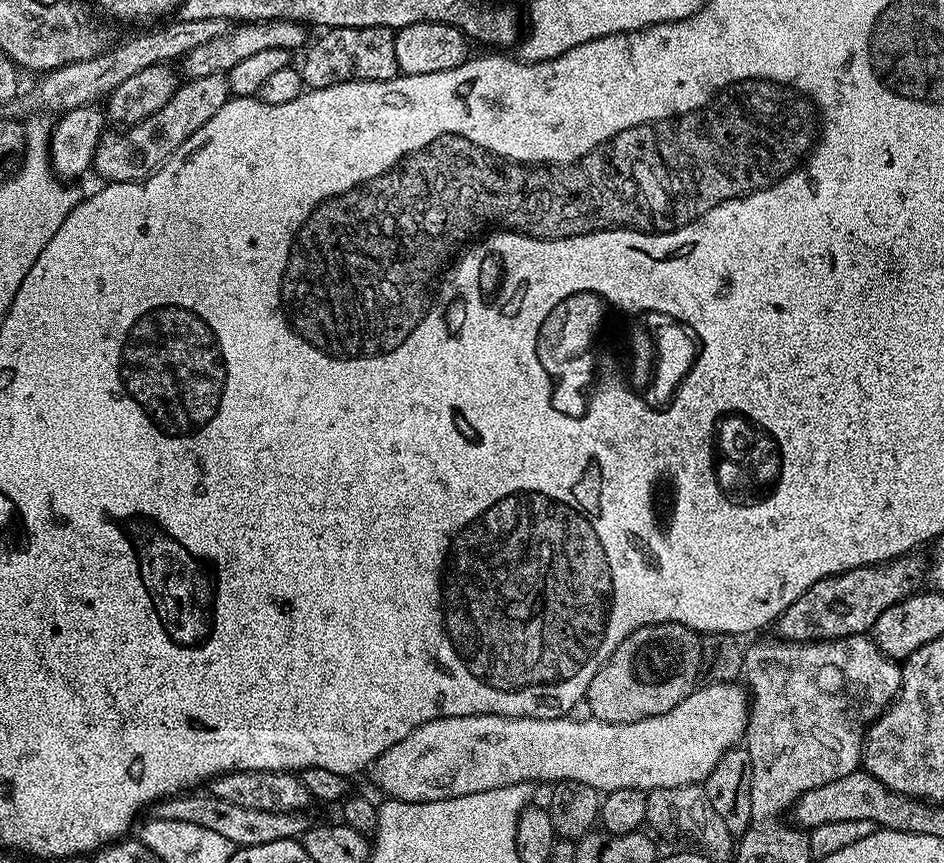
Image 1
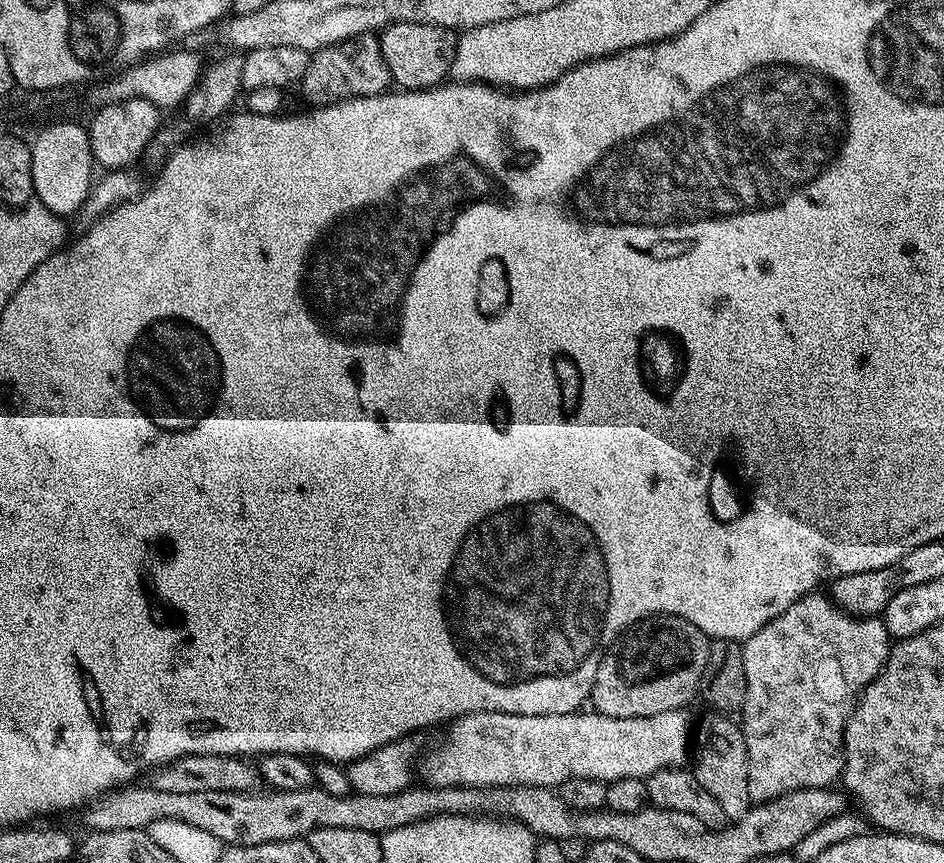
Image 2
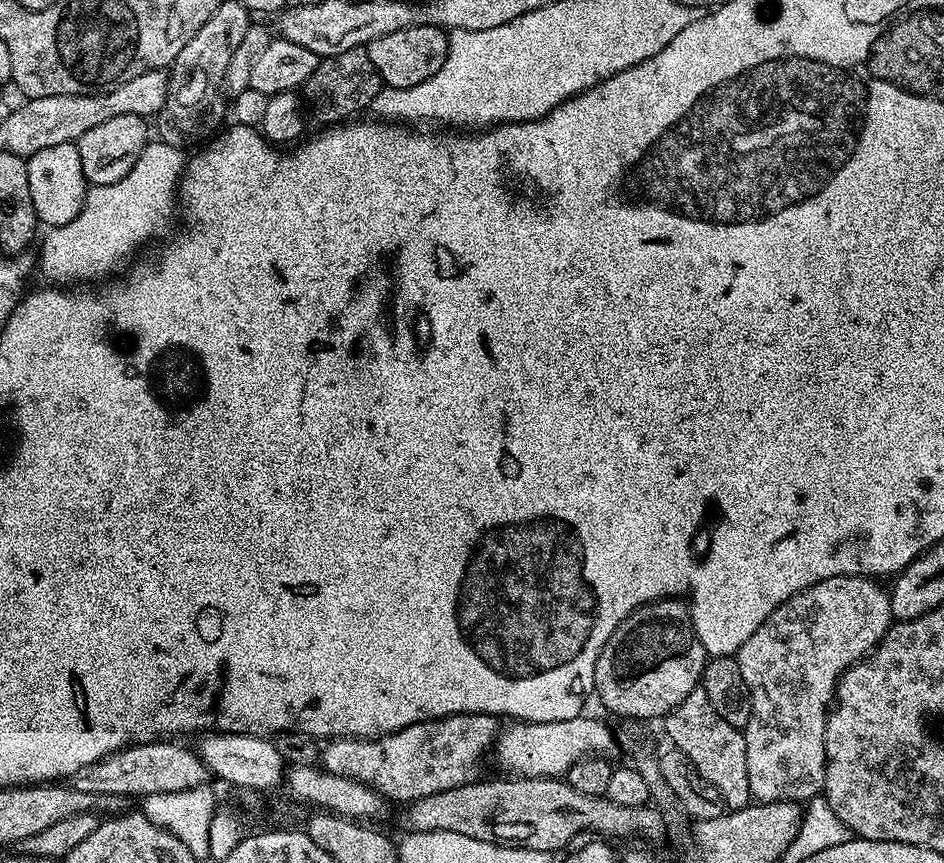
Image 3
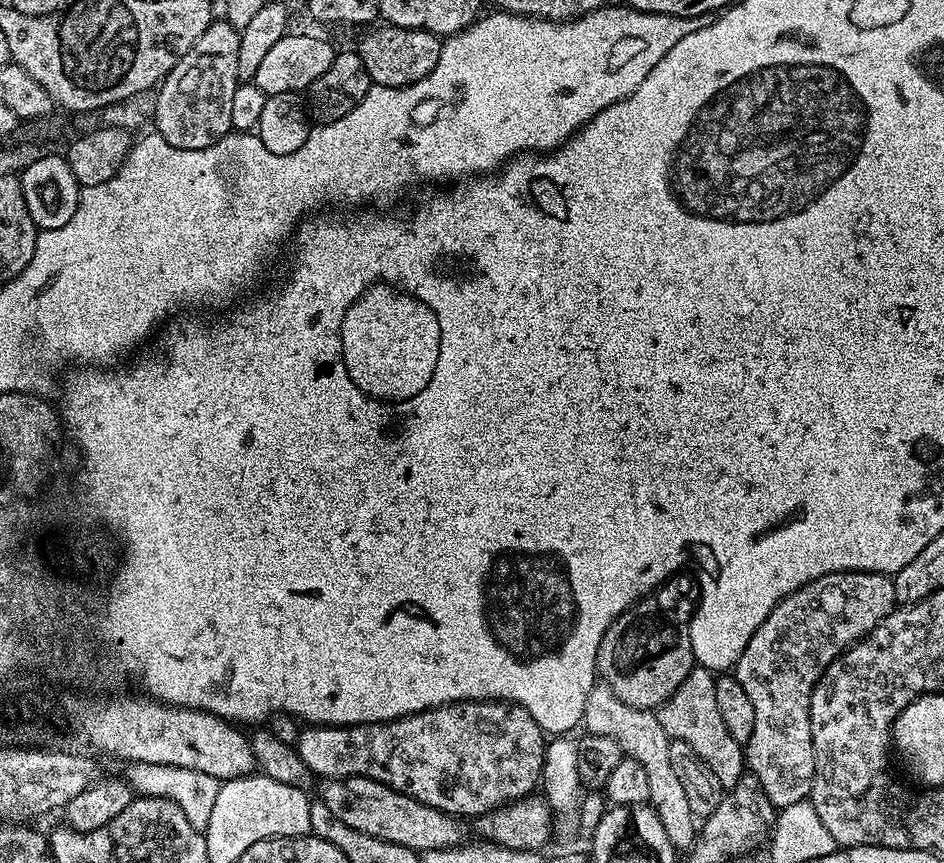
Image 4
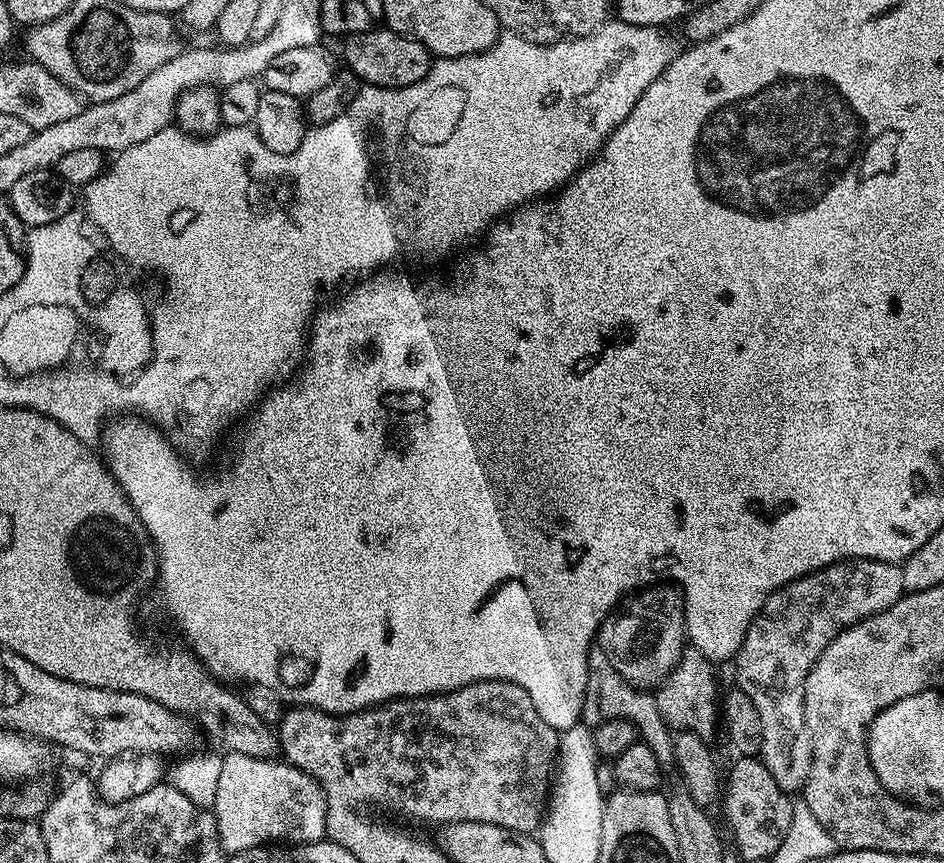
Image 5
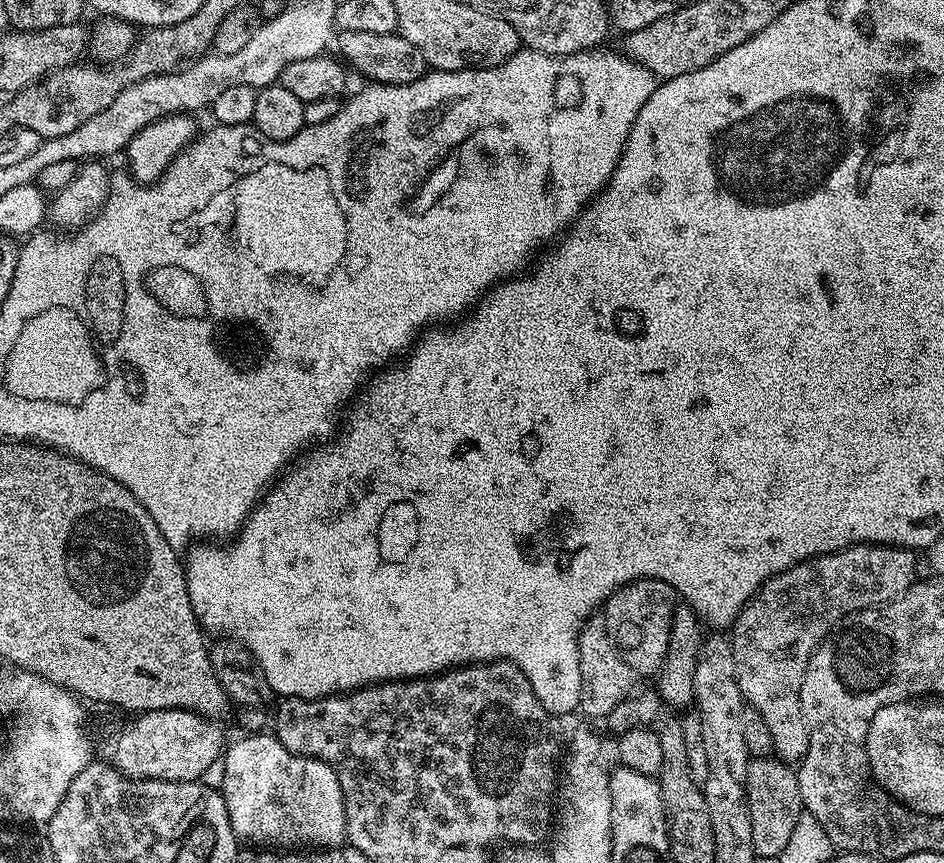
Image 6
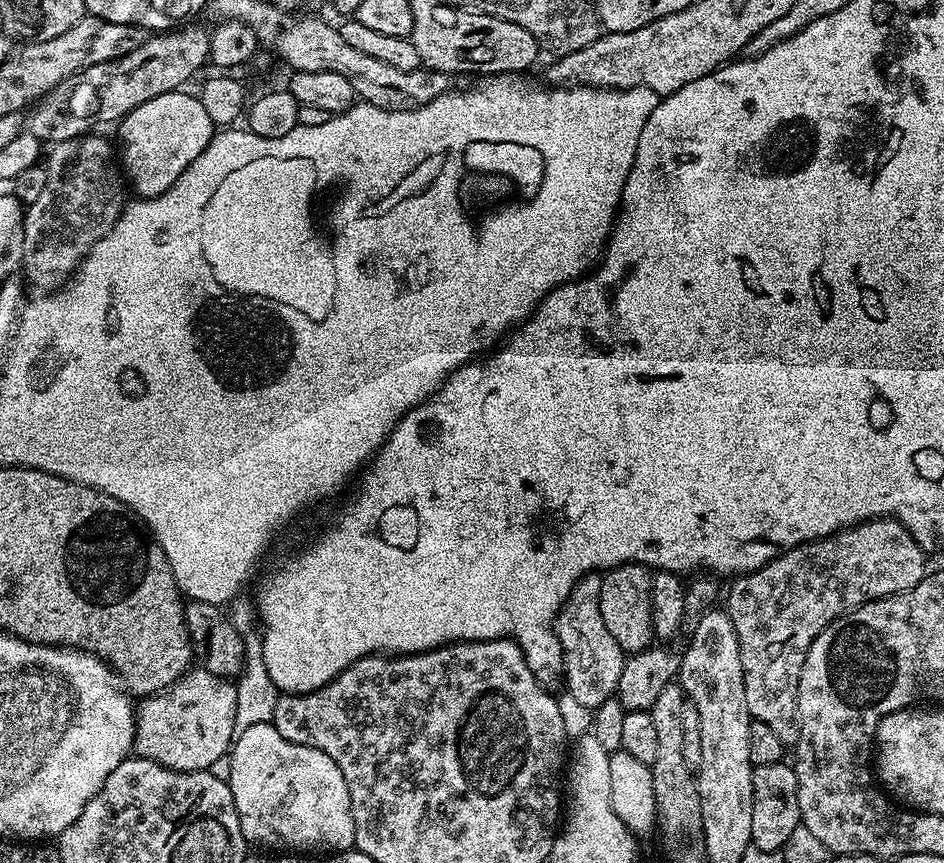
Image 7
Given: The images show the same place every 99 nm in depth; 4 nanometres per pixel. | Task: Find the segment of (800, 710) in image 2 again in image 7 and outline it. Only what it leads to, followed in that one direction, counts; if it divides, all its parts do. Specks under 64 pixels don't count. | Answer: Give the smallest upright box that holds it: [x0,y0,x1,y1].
[726,518,926,746]

